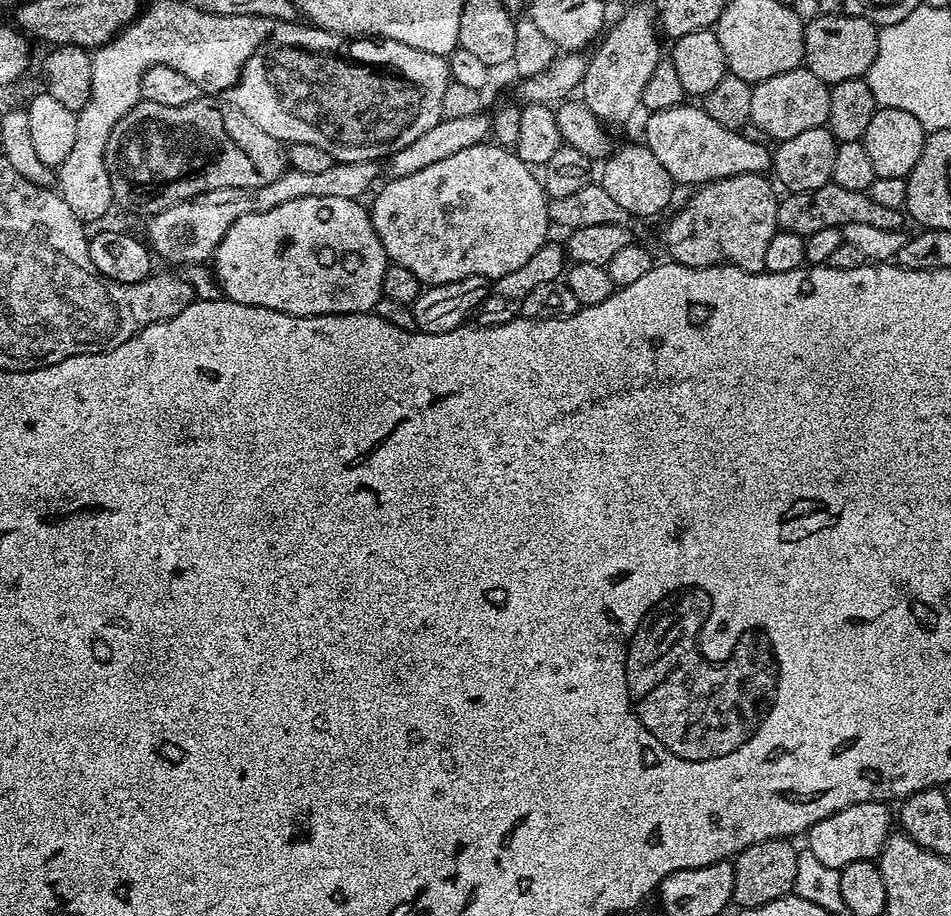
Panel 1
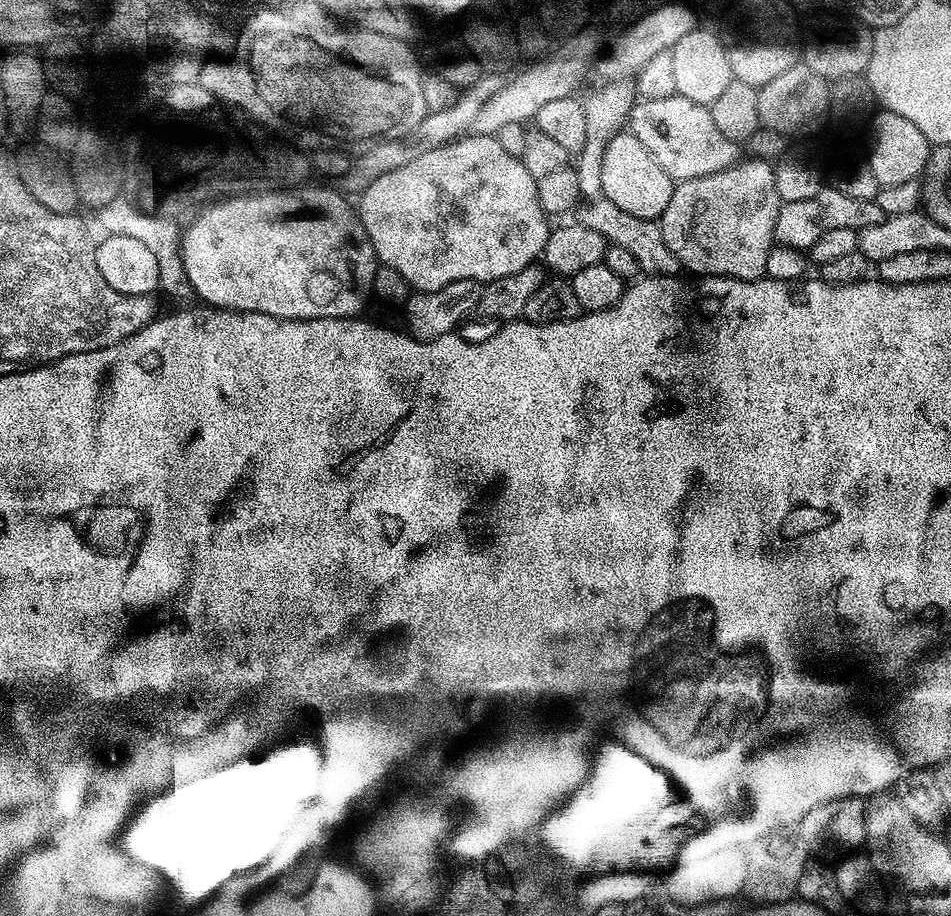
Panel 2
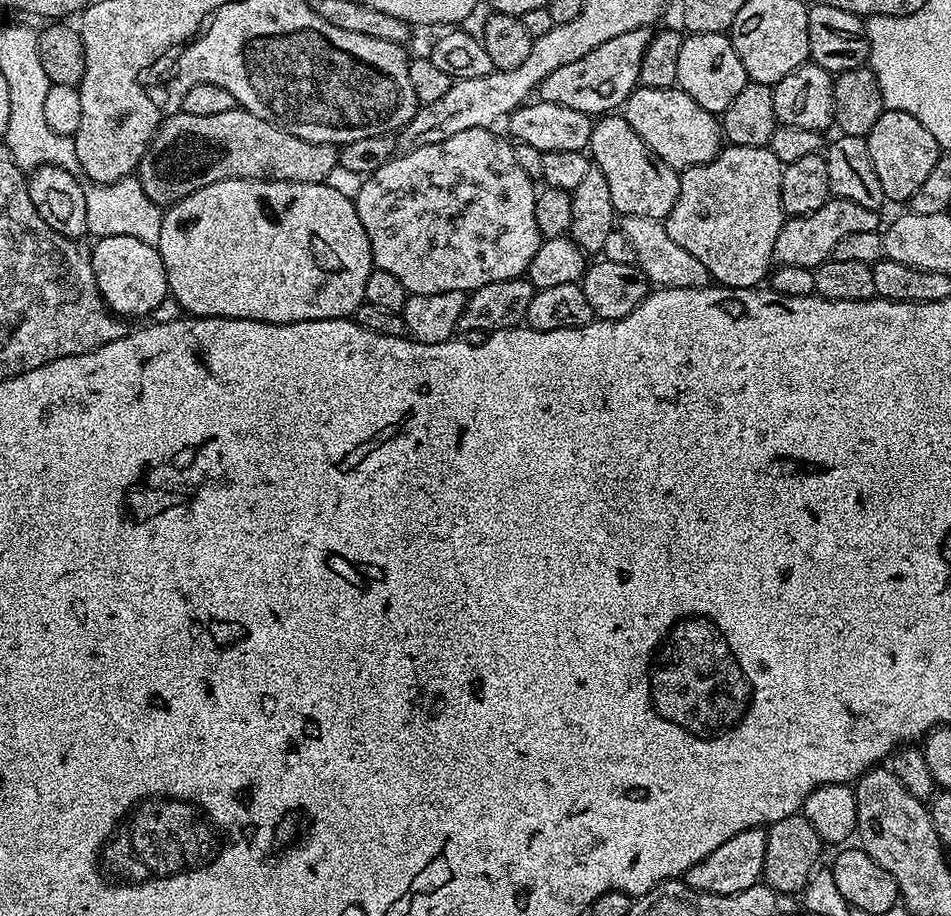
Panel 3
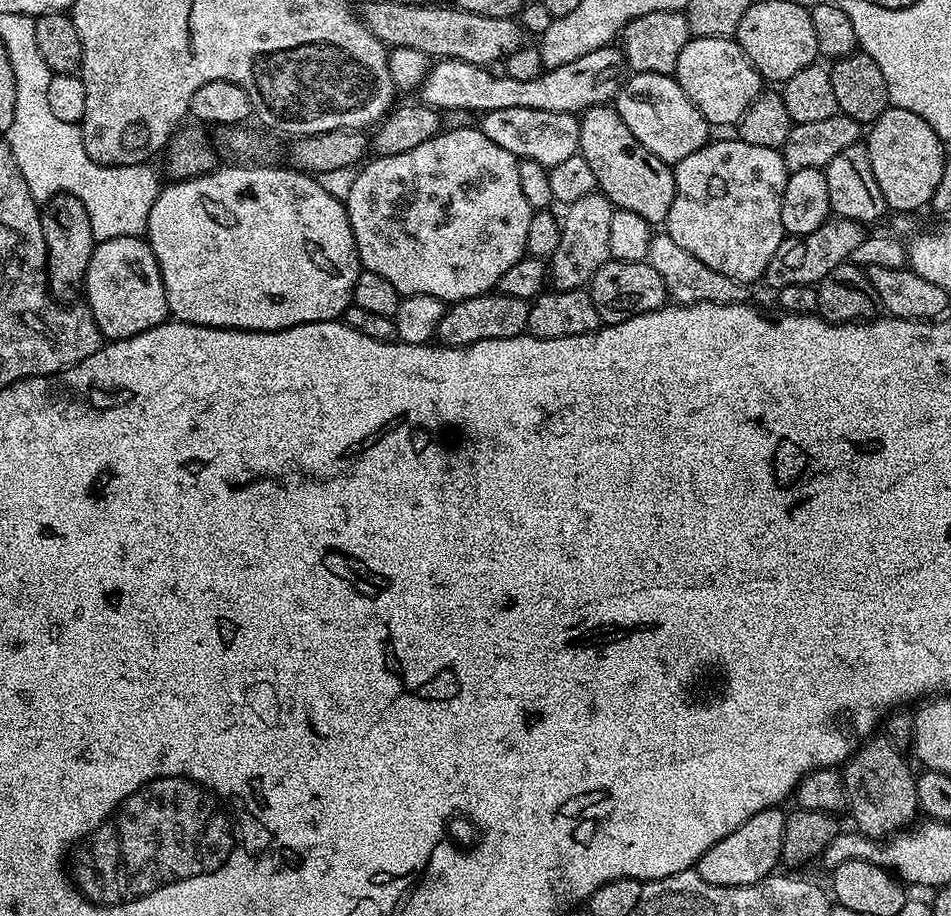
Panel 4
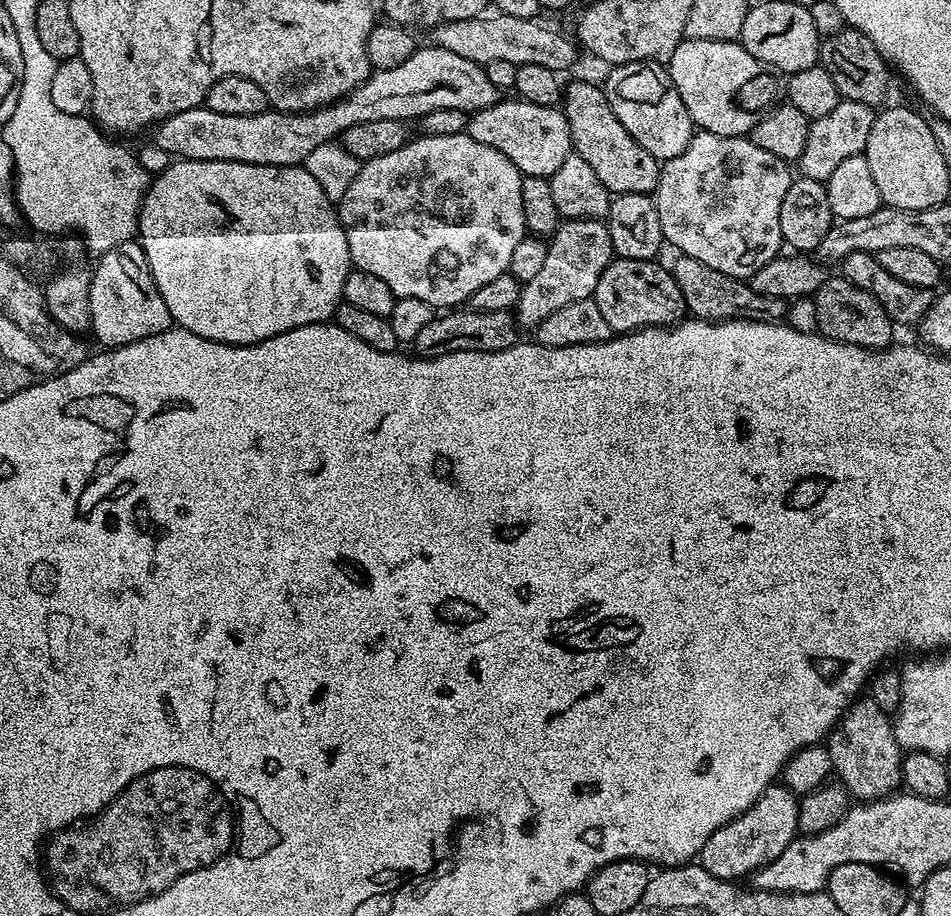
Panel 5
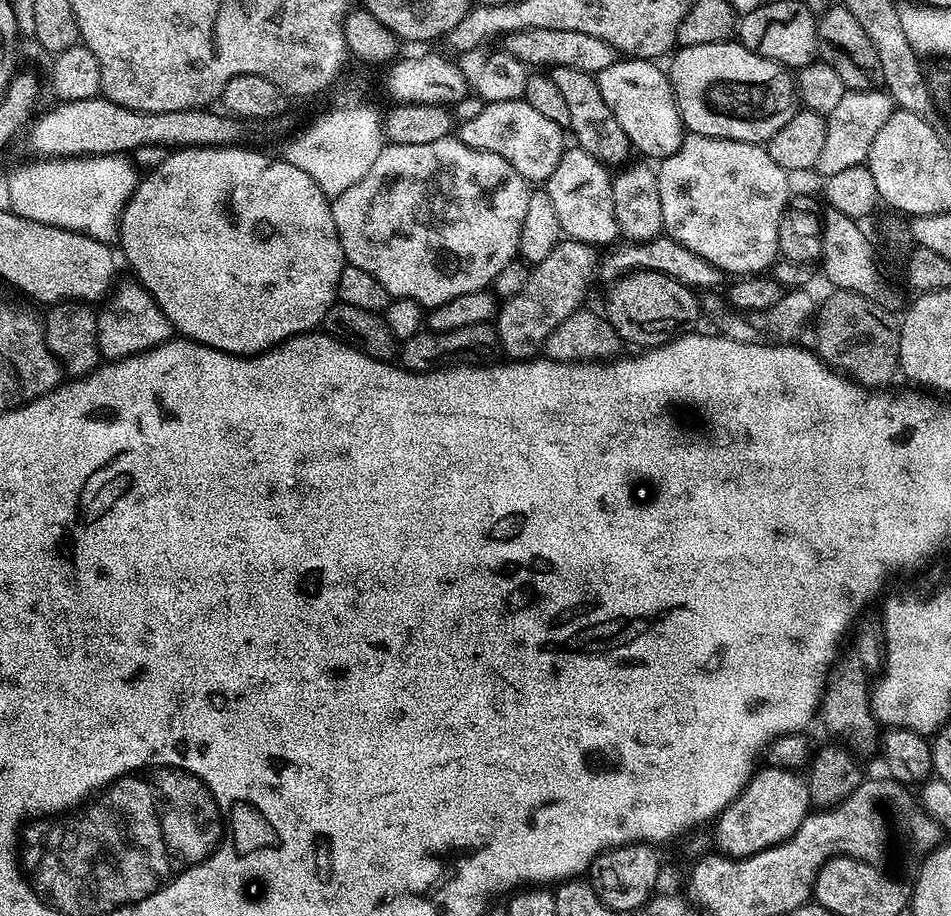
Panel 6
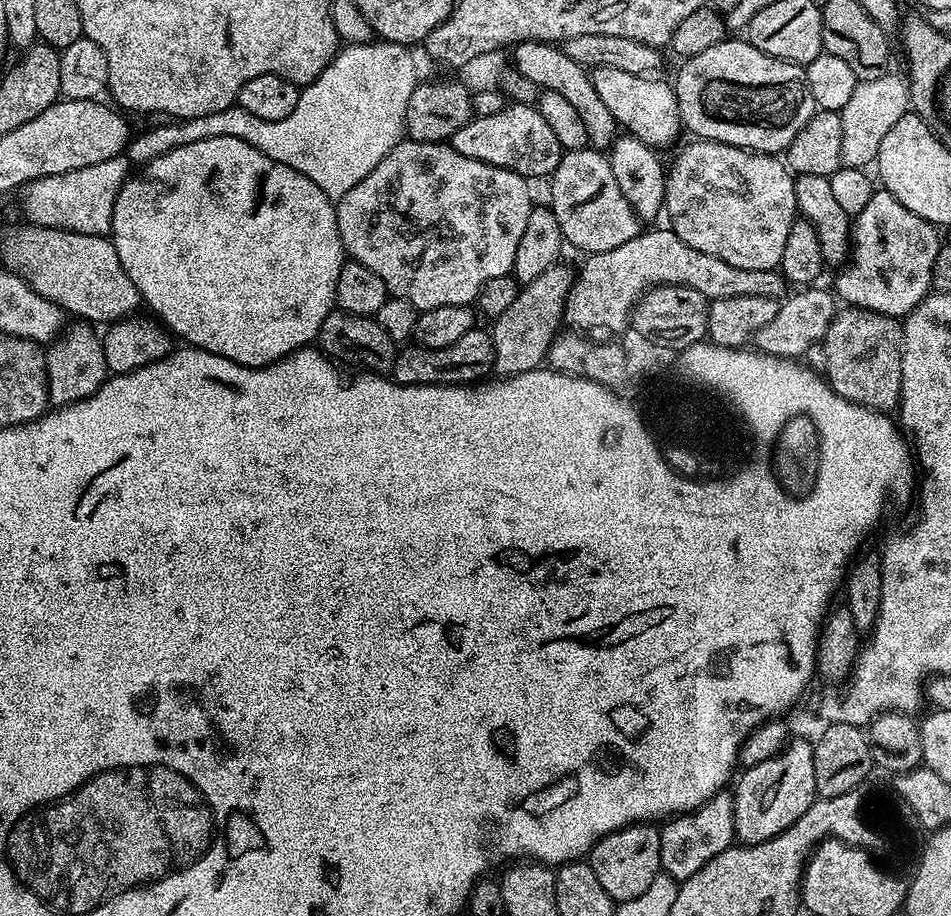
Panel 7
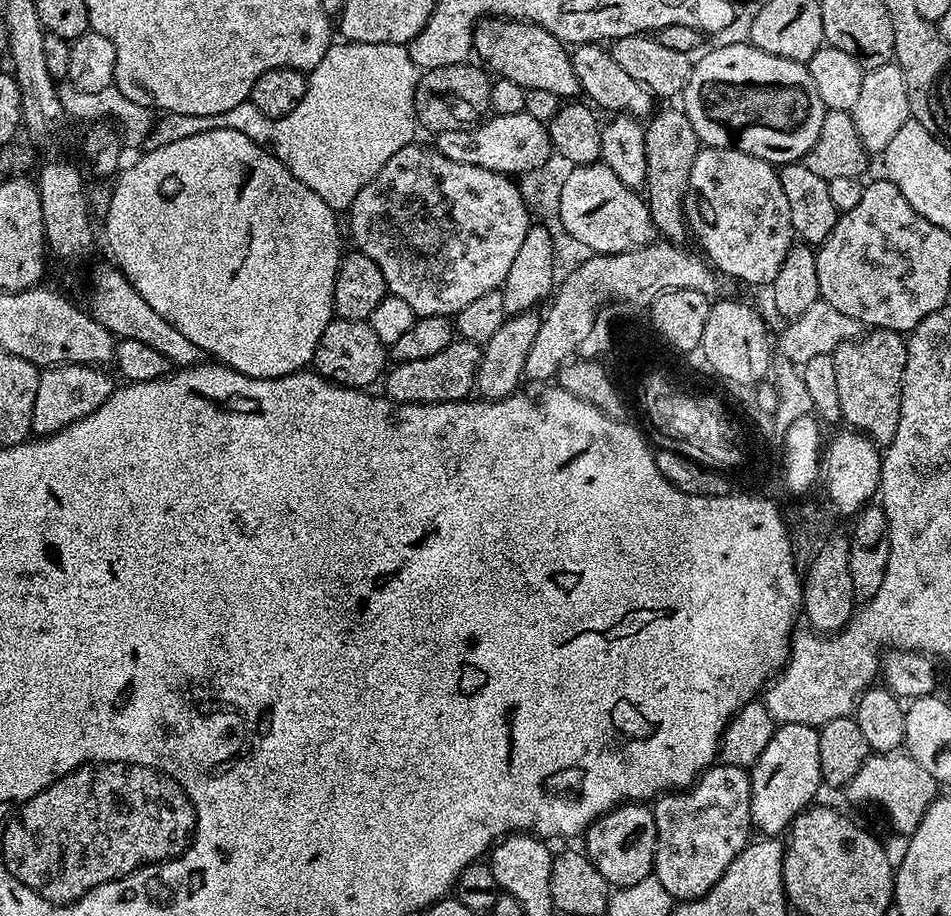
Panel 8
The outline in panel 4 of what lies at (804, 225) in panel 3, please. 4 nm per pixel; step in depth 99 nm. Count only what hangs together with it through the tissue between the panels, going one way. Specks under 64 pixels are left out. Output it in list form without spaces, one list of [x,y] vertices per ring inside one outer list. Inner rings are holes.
[[[830,218],[814,234],[805,236],[794,236],[786,238],[774,250],[774,258],[770,258],[770,266],[764,271],[763,283],[768,283],[772,290],[779,290],[784,287],[794,287],[797,284],[815,286],[820,283],[834,266],[849,263],[857,248],[866,235],[865,225],[857,220],[841,220]]]

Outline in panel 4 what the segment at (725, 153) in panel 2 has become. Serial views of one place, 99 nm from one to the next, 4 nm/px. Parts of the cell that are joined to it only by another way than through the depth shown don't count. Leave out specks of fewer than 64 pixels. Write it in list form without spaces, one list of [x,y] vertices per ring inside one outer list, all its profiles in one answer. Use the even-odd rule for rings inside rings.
[[[638,72],[629,75],[620,86],[614,101],[616,113],[630,126],[630,134],[646,146],[658,158],[675,162],[694,154],[703,144],[709,143],[710,125],[704,115],[690,102],[675,75],[663,76],[653,72]]]

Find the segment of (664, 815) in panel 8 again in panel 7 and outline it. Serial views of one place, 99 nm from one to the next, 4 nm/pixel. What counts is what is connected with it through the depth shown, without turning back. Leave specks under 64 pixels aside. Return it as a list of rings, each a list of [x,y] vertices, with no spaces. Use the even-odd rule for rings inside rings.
[[[724,790],[690,812],[665,819],[660,828],[660,867],[663,875],[677,882],[690,879],[702,870],[702,866],[706,866],[706,862],[733,847],[735,834],[732,798]]]

